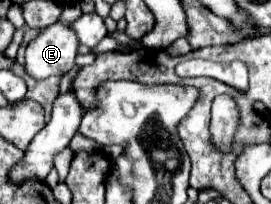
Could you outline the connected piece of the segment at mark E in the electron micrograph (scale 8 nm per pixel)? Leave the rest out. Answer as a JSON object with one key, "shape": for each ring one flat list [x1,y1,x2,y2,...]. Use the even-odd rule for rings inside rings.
{"shape":[[56,21,38,31,26,47,26,71,44,79,48,75,66,75,76,65,78,37,68,25]]}

